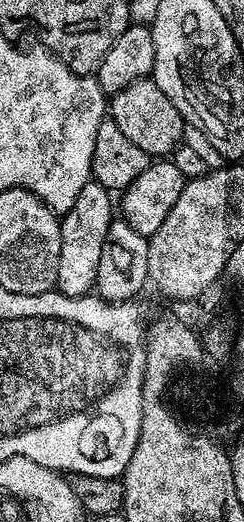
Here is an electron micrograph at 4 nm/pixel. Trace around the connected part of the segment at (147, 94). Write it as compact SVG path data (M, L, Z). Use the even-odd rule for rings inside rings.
M154 78L138 79L133 81L121 93L110 96L109 99L109 117L141 149L148 157L167 157L175 146L183 143L184 122L177 105L161 93L161 89L155 84Z

